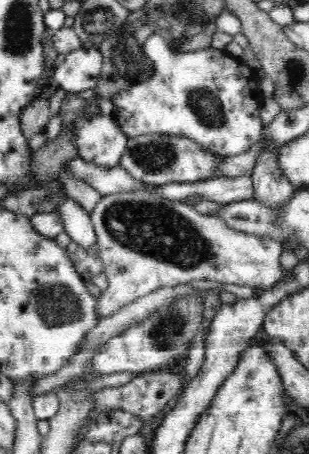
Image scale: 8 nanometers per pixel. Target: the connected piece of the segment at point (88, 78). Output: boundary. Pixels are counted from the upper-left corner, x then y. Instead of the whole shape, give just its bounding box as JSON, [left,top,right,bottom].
[52,45,101,95]

